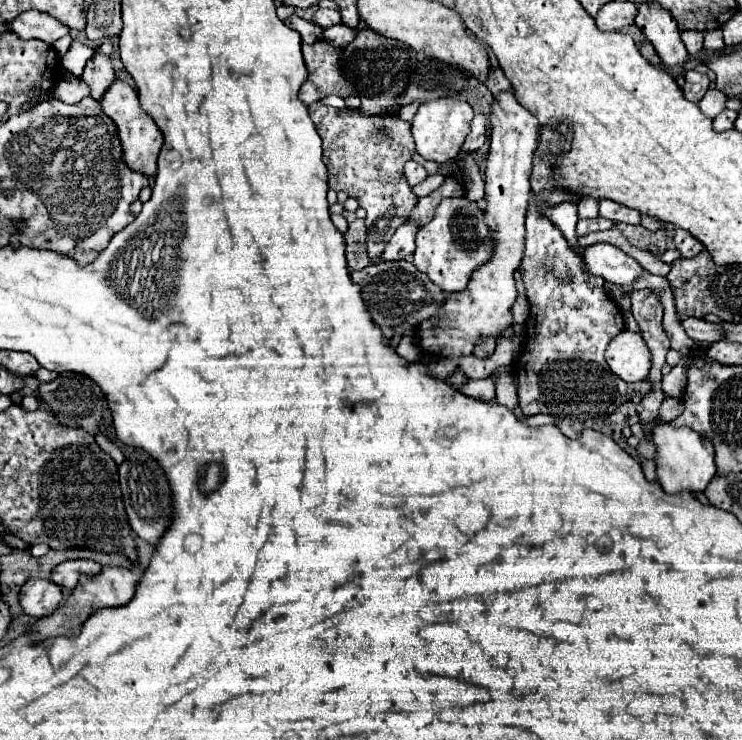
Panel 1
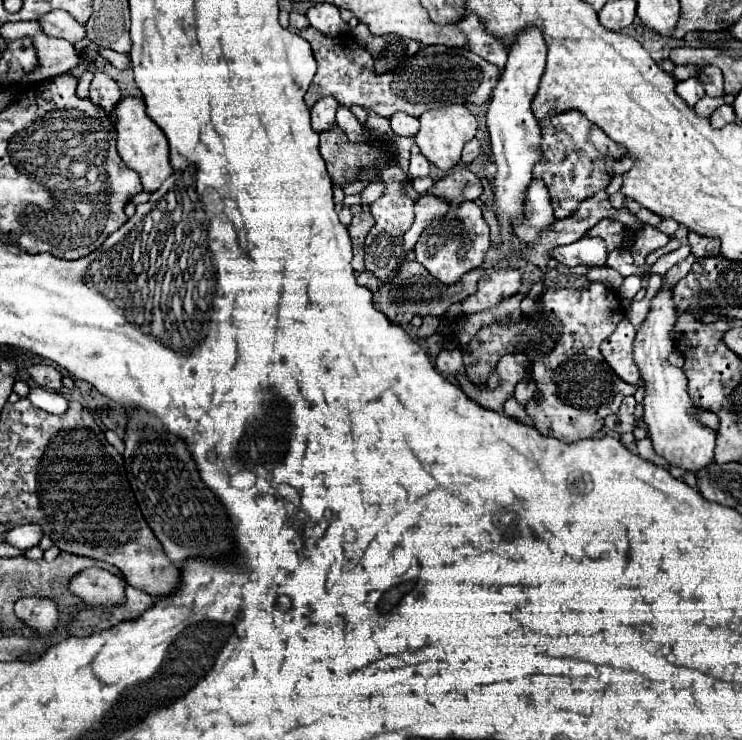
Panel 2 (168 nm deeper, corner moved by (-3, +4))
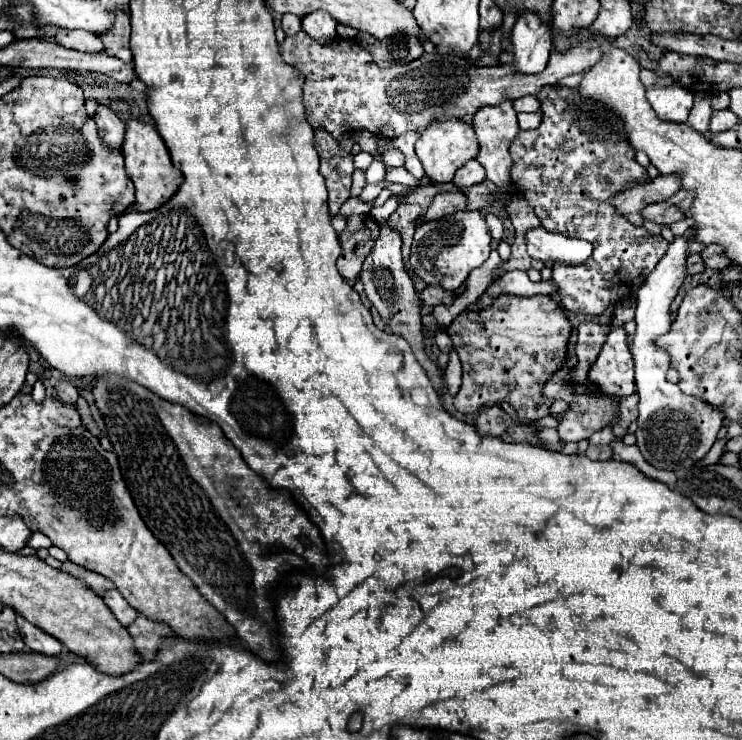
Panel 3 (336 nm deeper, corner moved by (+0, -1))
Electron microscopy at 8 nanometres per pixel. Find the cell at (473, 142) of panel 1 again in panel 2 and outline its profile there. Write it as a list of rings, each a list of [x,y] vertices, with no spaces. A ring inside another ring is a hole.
[[[472,139],[470,143],[464,145],[464,151],[462,151],[462,163],[470,165],[470,163],[480,155],[480,151],[482,151],[482,143],[480,143],[480,139]]]

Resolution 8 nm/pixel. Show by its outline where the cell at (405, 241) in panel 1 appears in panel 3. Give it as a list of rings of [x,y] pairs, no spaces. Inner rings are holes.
[[[441,192],[441,194],[435,194],[435,198],[431,200],[431,204],[425,210],[423,220],[419,224],[439,220],[439,218],[443,218],[447,214],[453,214],[453,212],[459,212],[459,210],[465,210],[465,208],[467,208],[467,198],[463,198],[461,192]]]

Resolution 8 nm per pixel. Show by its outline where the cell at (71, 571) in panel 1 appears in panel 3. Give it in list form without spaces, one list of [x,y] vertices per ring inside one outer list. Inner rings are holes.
[[[107,590],[103,594],[103,602],[109,606],[109,610],[113,612],[113,616],[123,624],[129,626],[135,620],[135,614],[139,614],[135,608],[131,608],[127,604],[127,600],[119,594],[119,590]]]

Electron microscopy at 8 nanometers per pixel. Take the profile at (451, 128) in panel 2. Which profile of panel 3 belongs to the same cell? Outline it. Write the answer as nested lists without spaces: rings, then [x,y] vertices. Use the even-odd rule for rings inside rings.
[[[449,118],[445,122],[431,122],[419,136],[417,144],[415,144],[415,152],[425,168],[425,174],[433,180],[433,182],[451,182],[457,168],[463,166],[463,162],[475,158],[479,150],[475,132],[471,128],[471,124],[467,124],[461,118]]]

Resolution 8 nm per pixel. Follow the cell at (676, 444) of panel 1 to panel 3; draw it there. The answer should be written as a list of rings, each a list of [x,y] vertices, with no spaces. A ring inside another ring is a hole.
[[[677,236],[675,242],[669,244],[667,254],[659,260],[659,264],[639,288],[635,310],[637,332],[631,340],[631,354],[635,360],[635,386],[639,394],[639,428],[635,432],[637,446],[649,464],[663,470],[693,466],[711,450],[717,432],[723,426],[721,410],[707,406],[707,402],[701,402],[695,396],[683,394],[677,384],[667,380],[671,356],[655,344],[661,334],[667,334],[671,330],[671,302],[687,276],[687,254],[687,240],[683,236]]]

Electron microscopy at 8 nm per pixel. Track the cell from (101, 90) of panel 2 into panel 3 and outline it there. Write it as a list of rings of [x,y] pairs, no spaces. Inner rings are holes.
[[[97,104],[95,122],[97,122],[97,130],[99,130],[99,136],[103,138],[103,142],[109,148],[121,148],[123,134],[125,134],[123,120],[113,110],[109,110],[107,106]]]

